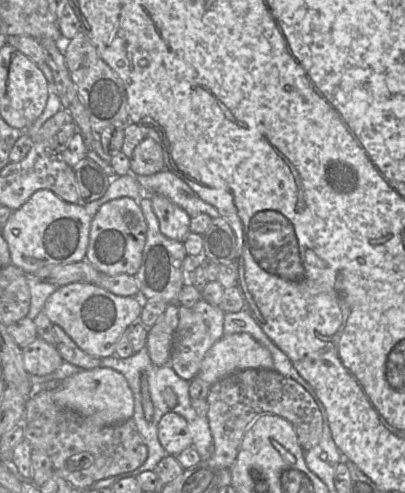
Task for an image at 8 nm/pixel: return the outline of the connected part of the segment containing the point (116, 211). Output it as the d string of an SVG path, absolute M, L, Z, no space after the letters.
M120 197L104 203L92 217L85 259L100 273L134 276L141 265L147 224L136 200Z

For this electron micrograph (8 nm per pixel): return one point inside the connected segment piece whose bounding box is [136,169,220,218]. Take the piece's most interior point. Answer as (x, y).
(166, 183)

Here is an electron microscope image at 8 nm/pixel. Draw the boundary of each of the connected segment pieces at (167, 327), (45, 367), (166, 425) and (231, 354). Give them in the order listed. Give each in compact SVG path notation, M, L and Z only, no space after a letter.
M169 304L163 315L148 329L145 348L156 366L166 365L170 358L178 319L178 306Z
M36 339L21 348L25 370L30 375L43 376L55 371L64 361L56 346Z
M169 412L158 423L158 439L168 455L177 456L192 446L189 425L184 417Z
M247 333L223 335L205 354L196 378L214 384L245 369L273 369L270 352Z

